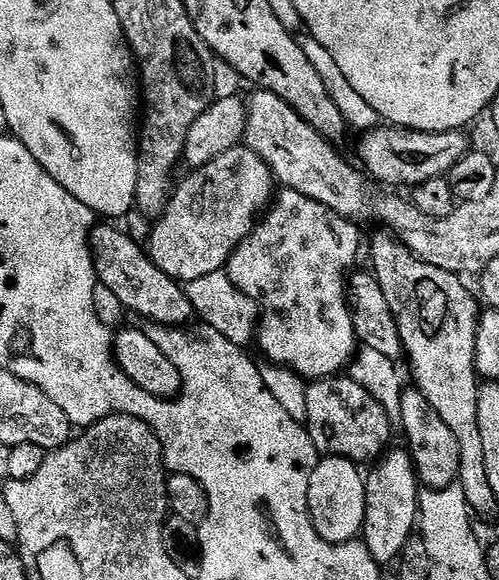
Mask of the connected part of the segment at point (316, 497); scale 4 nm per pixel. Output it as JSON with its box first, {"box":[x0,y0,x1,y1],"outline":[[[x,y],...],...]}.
{"box":[307,456,366,546],"outline":[[[327,456],[315,467],[309,480],[307,503],[309,516],[313,520],[313,528],[317,528],[317,536],[334,546],[342,542],[356,541],[363,533],[366,514],[365,474],[356,463],[347,458]]]}

